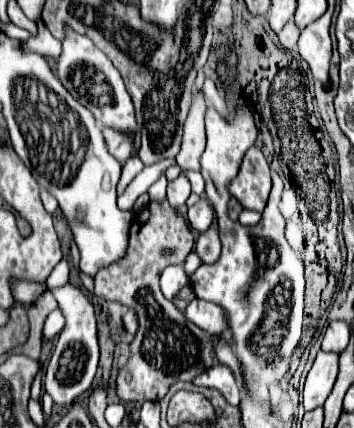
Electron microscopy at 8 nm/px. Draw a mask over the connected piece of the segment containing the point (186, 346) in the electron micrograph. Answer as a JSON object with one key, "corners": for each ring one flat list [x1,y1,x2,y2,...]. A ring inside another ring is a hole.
{"corners":[[167,199,163,201,151,201,147,205,147,209,143,211,143,215,139,213,131,225,131,239,129,239,129,249,125,253,123,259,103,267,97,275,95,275,95,295,117,301,121,305,127,305,131,309,137,311,139,315,139,331,133,339,133,343,129,345,131,349,131,357,127,363,127,371,119,369,119,377,117,377,117,395,123,401,159,401,167,395,169,387,177,381,193,381,197,375,201,375,203,371,207,371,211,367,211,363,215,363,215,341,211,335,207,335,203,329,195,327,193,323,189,323,185,319,183,313,179,313,175,309,173,303,169,303,161,289,159,289,159,275,167,265,183,265,185,257,191,253,195,245,195,237,191,227,187,227,187,221,183,215,179,215,179,211,175,207,169,205],[165,249,171,249,173,255,163,255]]}

